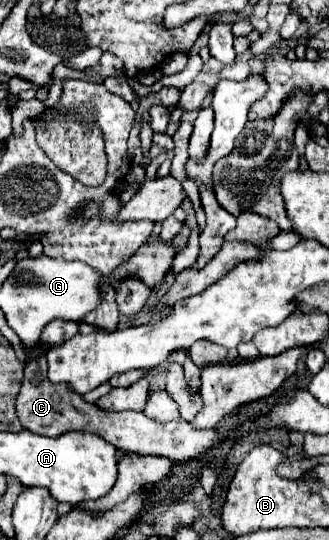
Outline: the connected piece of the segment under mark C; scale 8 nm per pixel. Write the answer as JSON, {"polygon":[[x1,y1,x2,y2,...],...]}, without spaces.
{"polygon":[[34,358,24,368,22,388,16,396,16,412,26,430,42,436,58,436,72,430,92,432,114,444,124,452,134,454,156,454,174,460,176,464,196,458,208,448,220,446,220,434,216,430,194,430,186,420,156,424,146,418,142,412,108,412,96,408,96,404,86,402,78,392,72,392,68,384,52,384,48,380,46,364,40,364,40,358]]}

